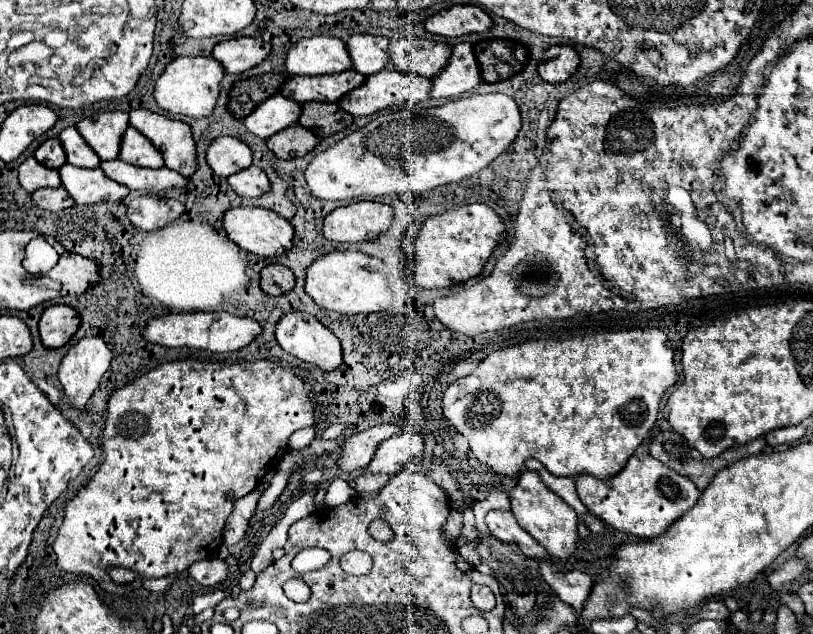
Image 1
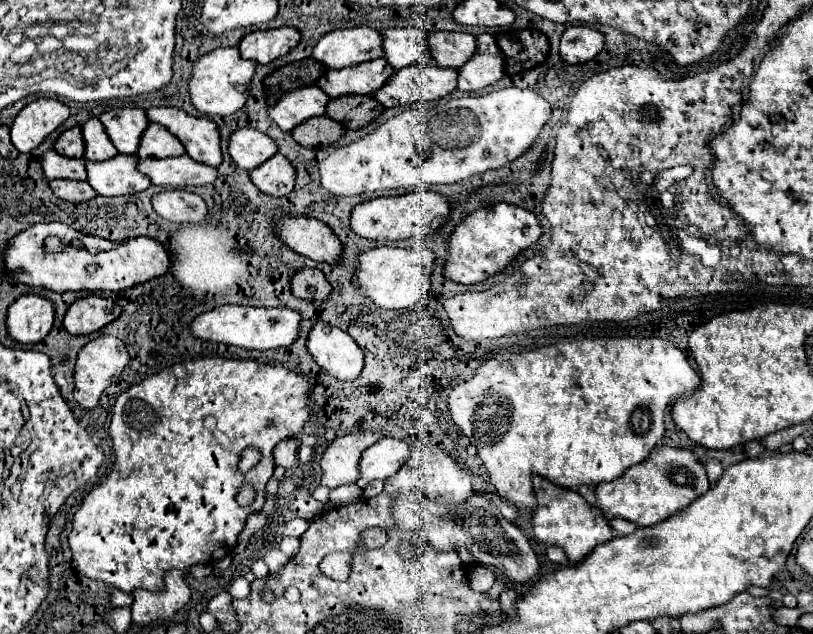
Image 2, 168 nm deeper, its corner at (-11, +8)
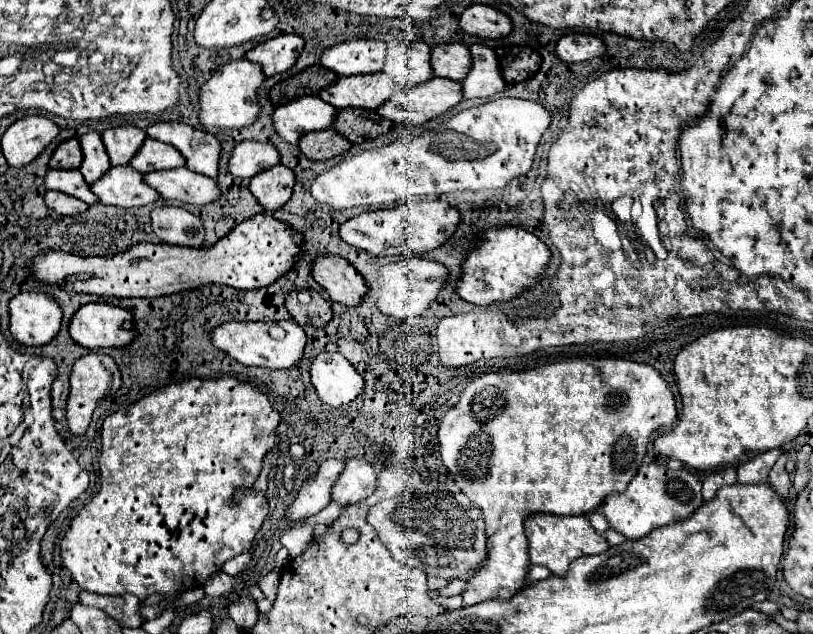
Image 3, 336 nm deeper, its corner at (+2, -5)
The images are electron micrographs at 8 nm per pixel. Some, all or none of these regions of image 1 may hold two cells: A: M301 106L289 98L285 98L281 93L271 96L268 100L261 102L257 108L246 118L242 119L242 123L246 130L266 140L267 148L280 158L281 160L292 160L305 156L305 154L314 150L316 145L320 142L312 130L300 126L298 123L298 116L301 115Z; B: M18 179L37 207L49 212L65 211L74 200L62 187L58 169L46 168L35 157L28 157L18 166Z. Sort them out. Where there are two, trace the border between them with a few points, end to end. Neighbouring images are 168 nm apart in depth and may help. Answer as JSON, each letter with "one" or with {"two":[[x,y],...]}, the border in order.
{"A":{"two":[[298,123],[293,123],[280,129],[266,141]]},"B":{"two":[[61,186],[39,187],[30,194]]}}

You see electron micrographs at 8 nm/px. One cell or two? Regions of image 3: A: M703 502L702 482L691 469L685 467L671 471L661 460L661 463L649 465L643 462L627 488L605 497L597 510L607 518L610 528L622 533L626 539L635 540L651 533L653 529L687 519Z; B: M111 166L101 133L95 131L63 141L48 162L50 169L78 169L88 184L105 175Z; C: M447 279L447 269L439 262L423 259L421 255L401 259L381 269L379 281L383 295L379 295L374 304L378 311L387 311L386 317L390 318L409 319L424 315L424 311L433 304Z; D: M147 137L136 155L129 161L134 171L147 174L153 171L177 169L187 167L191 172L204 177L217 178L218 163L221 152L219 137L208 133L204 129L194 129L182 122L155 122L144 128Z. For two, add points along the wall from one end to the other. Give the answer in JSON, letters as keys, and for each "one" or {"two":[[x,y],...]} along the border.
{"A":"one","B":{"two":[[78,138],[82,156],[78,169]]},"C":"one","D":{"two":[[147,136],[170,144],[183,158],[184,165]]}}

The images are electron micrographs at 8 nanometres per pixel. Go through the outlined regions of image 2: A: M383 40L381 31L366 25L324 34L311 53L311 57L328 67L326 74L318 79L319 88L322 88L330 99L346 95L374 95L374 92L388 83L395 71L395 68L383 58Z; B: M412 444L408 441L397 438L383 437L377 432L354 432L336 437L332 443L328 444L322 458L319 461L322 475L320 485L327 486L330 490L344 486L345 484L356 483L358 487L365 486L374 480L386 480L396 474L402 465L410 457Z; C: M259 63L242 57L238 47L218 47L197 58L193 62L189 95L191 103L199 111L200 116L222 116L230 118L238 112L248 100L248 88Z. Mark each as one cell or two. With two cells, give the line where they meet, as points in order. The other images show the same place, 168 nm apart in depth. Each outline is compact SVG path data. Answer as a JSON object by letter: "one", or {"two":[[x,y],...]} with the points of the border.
{"A":{"two":[[382,57],[362,61],[355,65],[328,69]]},"B":{"two":[[381,435],[359,457],[359,477],[355,482]]},"C":"one"}

